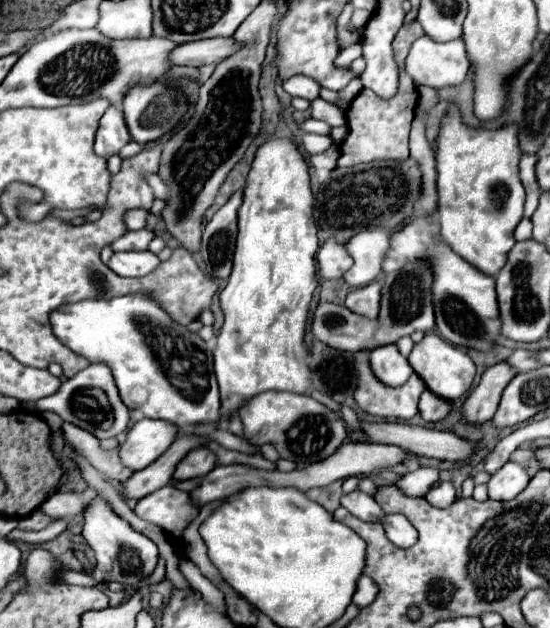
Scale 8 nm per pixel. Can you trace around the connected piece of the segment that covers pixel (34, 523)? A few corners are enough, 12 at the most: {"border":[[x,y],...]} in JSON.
{"border":[[41,509],[19,519],[19,529],[39,531],[53,519]]}

